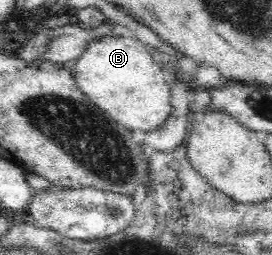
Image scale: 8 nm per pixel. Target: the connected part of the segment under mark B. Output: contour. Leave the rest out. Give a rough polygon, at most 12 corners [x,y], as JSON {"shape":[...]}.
{"shape":[[129,34],[83,45],[72,76],[128,130],[155,131],[171,90]]}

